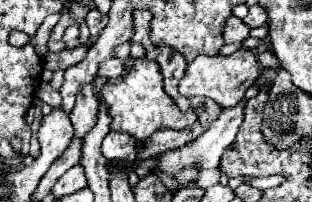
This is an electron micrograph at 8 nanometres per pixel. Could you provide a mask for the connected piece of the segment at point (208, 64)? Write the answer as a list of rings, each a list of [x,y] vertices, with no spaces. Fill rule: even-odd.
[[[236,51],[228,57],[224,55],[198,55],[186,69],[184,79],[180,81],[180,93],[184,97],[208,97],[214,99],[220,107],[234,107],[242,101],[246,89],[254,83],[254,79],[260,77],[260,67],[258,67],[258,59],[252,51]]]

